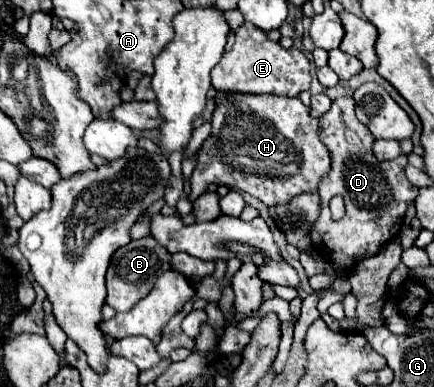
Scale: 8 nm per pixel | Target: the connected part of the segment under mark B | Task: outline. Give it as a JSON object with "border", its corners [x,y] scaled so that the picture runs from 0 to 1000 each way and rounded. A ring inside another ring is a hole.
{"border":[[[332,612],[276,638],[263,654],[263,669],[253,674],[244,705],[244,736],[249,736],[244,783],[267,804],[300,804],[304,788],[313,788],[332,762],[341,762],[369,705],[387,695],[392,695],[392,654],[378,649],[378,638],[369,638],[350,612]]]}

